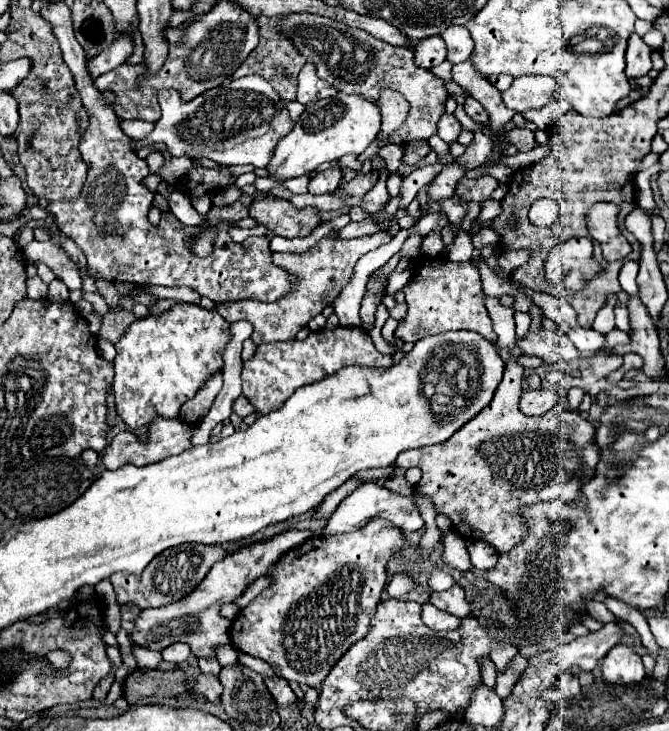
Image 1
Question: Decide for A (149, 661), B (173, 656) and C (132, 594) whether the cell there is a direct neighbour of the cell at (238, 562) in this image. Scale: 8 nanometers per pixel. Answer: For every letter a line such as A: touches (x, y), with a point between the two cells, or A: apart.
A: touches (147, 647)
B: touches (180, 642)
C: touches (189, 592)

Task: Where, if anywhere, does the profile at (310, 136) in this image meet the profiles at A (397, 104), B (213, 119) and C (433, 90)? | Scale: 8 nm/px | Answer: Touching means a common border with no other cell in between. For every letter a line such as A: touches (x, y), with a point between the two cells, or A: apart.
A: touches (378, 131)
B: touches (278, 143)
C: touches (360, 94)

